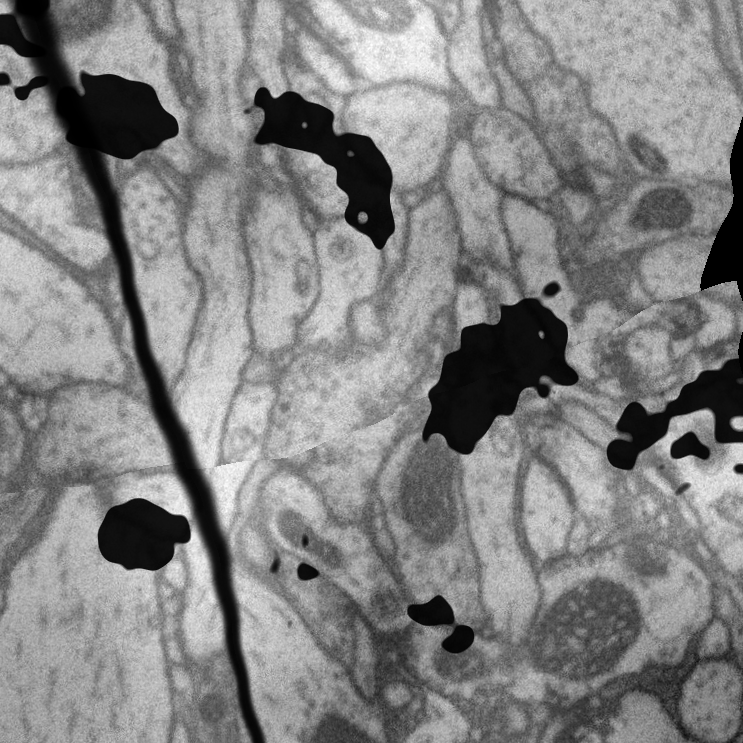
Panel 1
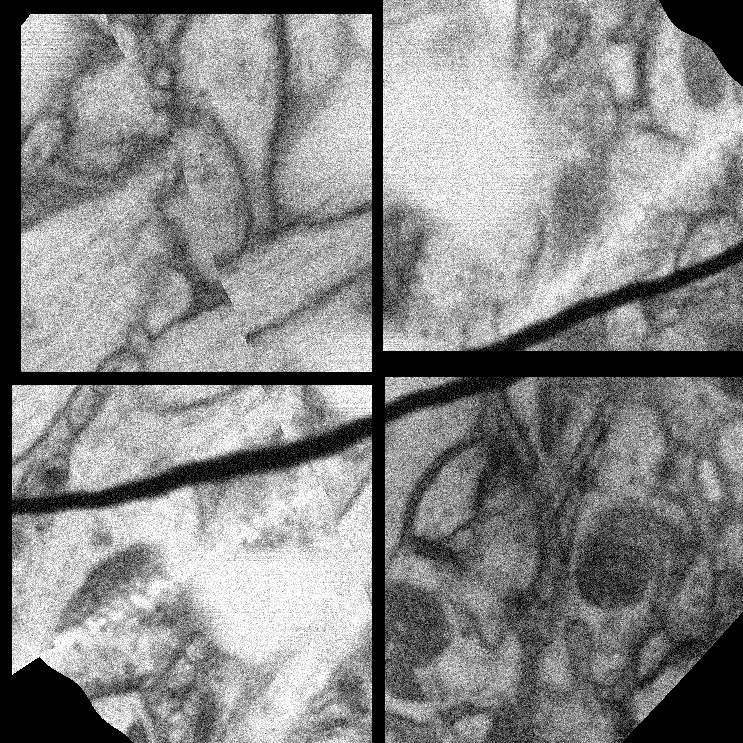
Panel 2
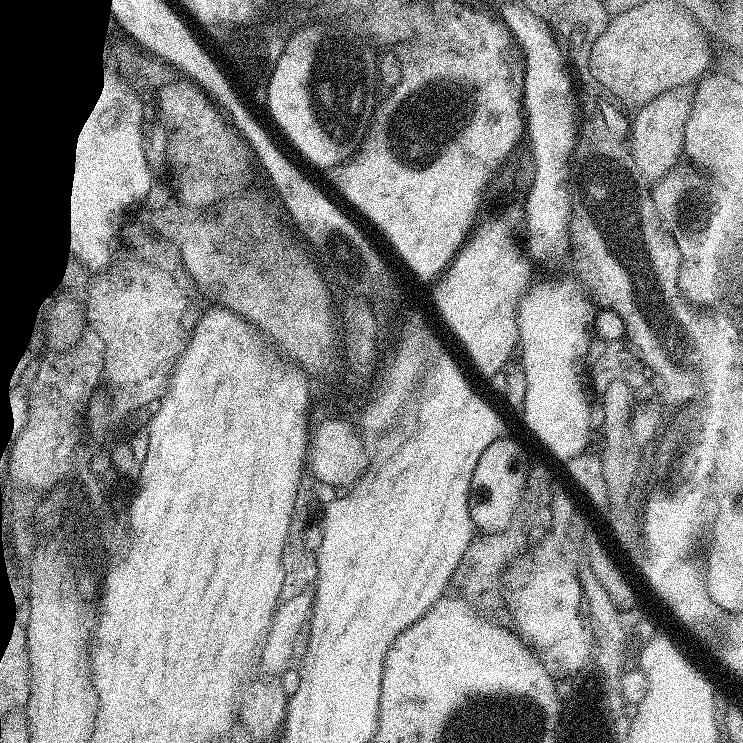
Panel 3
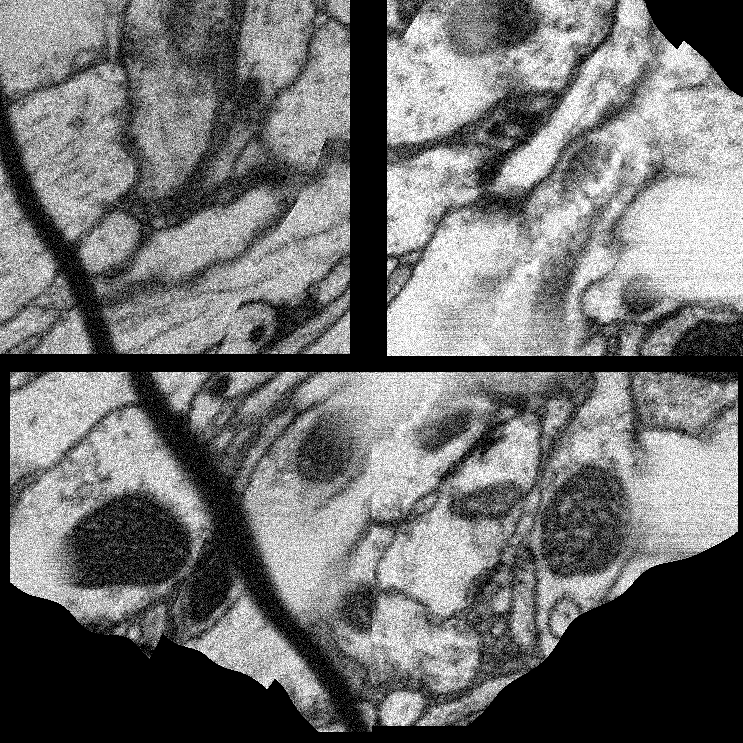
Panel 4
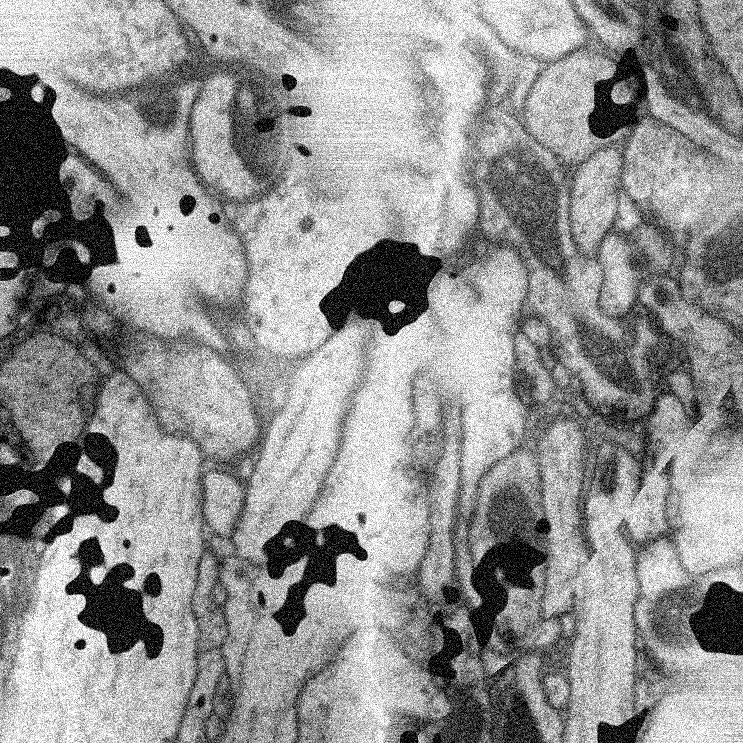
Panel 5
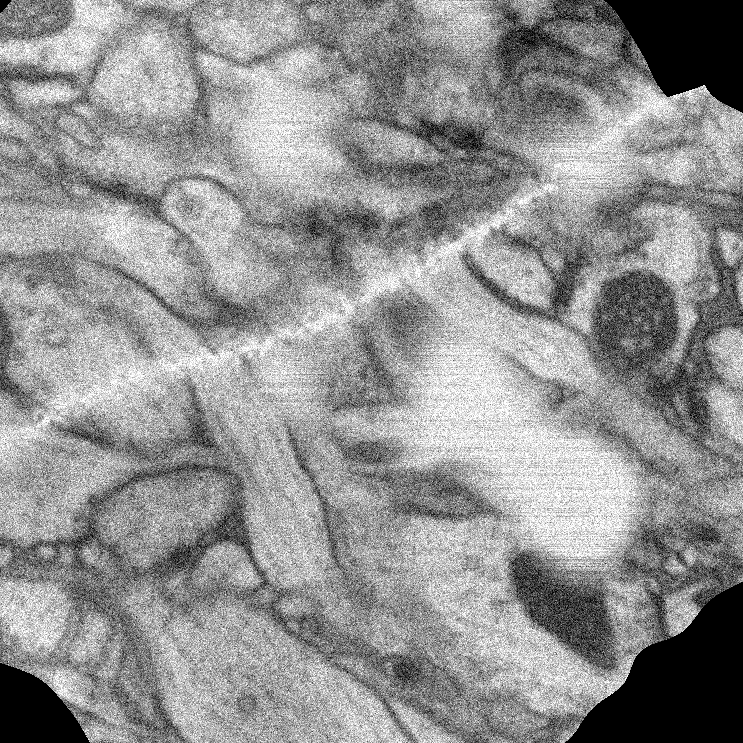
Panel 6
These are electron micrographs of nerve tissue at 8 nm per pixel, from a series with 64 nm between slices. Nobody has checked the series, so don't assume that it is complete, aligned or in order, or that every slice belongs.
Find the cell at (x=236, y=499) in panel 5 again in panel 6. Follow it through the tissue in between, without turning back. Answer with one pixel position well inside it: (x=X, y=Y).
(x=225, y=564)

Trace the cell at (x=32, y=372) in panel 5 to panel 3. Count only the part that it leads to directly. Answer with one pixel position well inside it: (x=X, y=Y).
(x=137, y=309)

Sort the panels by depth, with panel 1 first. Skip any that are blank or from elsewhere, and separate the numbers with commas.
1, 6, 2, 5, 4, 3

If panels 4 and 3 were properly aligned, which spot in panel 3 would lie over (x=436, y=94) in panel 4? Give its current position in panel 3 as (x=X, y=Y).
(x=426, y=217)

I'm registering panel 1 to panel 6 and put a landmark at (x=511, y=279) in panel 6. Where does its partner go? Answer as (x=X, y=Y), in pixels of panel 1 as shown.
(x=537, y=510)

